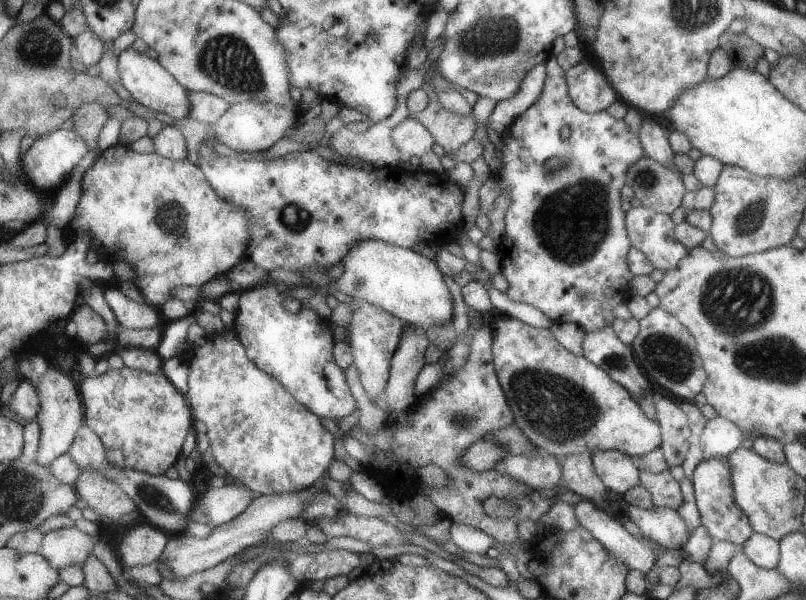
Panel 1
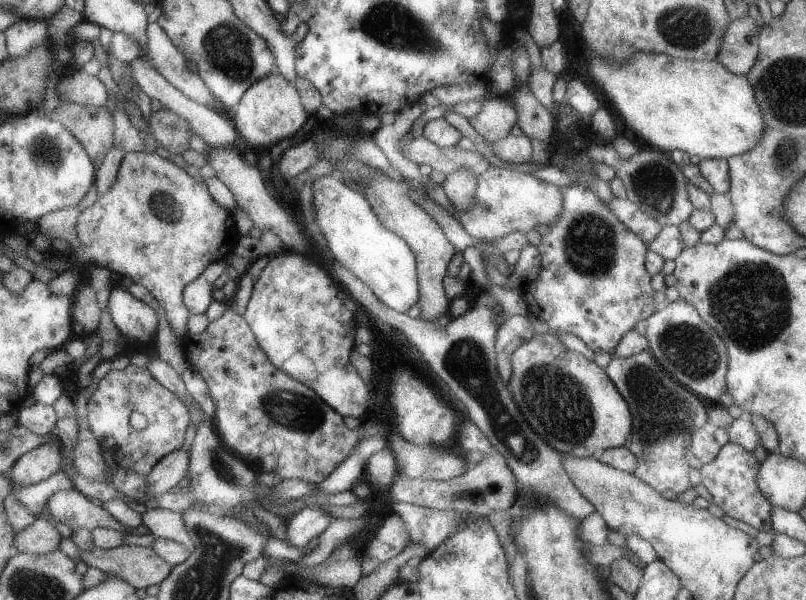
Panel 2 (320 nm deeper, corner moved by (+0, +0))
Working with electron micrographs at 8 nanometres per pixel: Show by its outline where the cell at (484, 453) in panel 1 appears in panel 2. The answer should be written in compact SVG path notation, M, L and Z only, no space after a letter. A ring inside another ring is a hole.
M392 431L387 434L387 441L395 452L399 472L408 478L445 482L465 472L465 461L450 448L421 447Z

